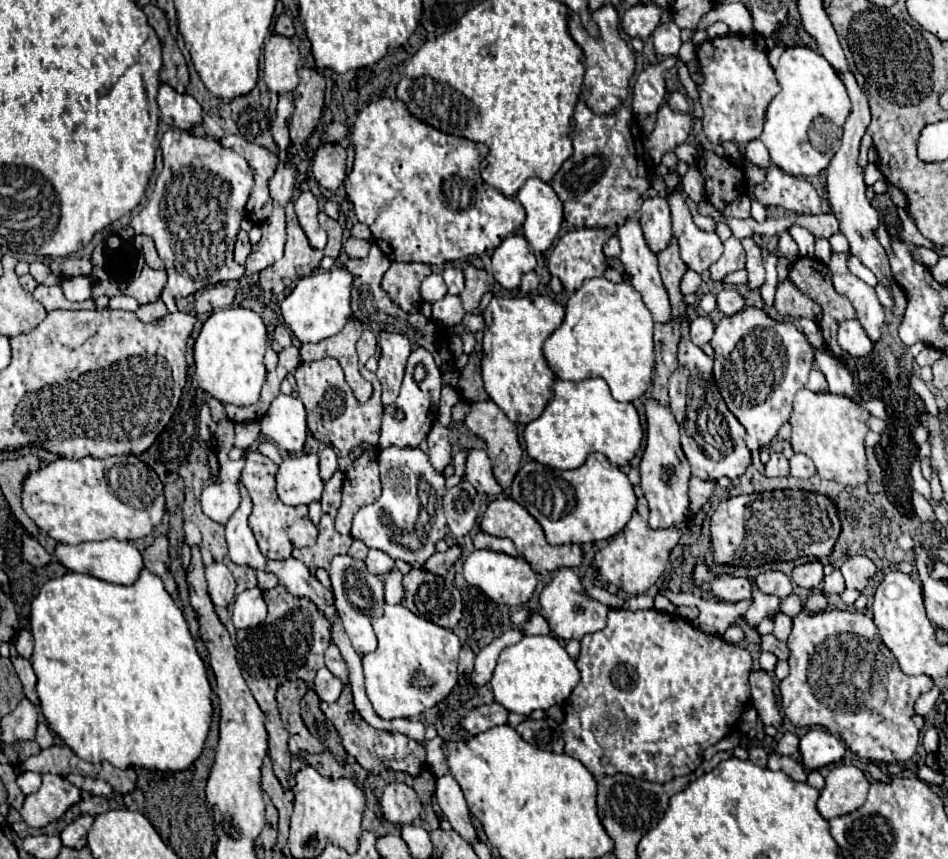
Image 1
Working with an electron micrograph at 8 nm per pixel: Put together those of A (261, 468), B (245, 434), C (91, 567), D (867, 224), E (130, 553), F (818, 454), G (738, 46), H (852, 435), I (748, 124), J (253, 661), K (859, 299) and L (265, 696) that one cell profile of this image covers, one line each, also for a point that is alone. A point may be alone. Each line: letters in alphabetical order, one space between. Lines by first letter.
A
B
C E
D
F H
G I
J L
K

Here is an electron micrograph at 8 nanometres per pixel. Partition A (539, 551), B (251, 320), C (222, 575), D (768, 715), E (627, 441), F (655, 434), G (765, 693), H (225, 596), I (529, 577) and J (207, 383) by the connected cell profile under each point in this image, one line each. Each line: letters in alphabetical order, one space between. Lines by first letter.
A
B J
C H
D G
E
F
I

